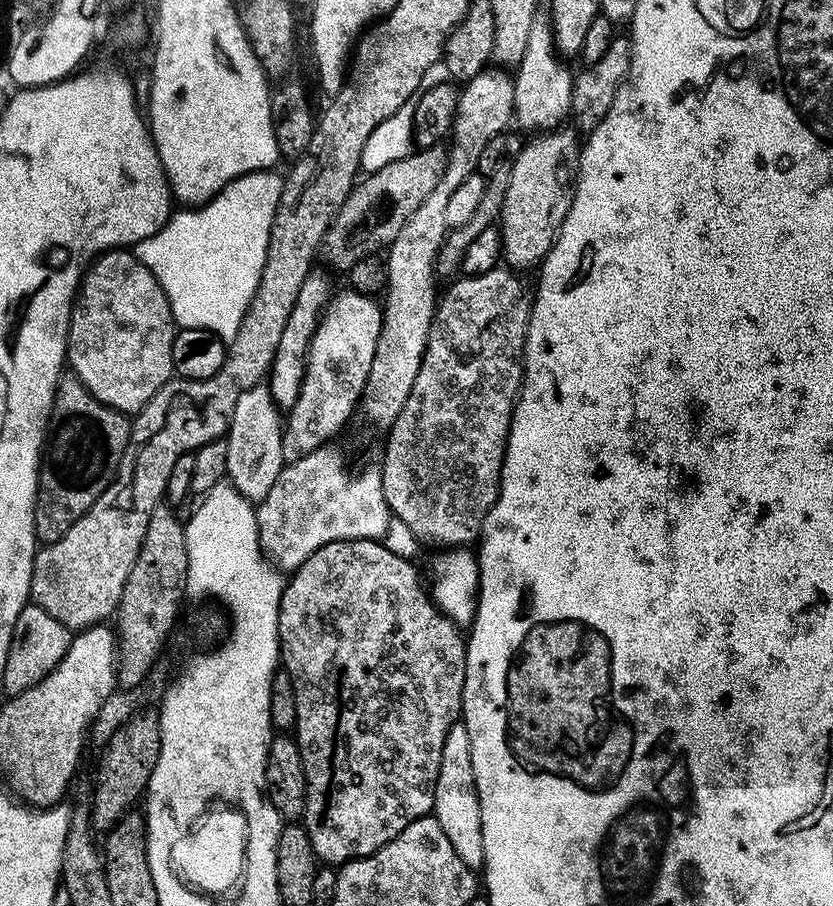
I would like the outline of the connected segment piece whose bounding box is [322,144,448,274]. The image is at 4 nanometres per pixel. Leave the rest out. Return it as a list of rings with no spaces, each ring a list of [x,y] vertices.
[[[435,144],[433,148],[416,150],[398,158],[382,166],[382,170],[367,173],[353,187],[324,235],[322,260],[324,256],[325,262],[333,268],[331,271],[347,274],[360,259],[387,249],[394,238],[398,238],[402,226],[406,226],[422,202],[426,202],[434,186],[438,186],[447,161],[445,145]]]

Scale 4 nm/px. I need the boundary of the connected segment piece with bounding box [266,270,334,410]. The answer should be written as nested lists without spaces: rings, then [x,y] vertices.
[[[319,270],[308,273],[306,282],[302,282],[302,290],[298,290],[294,310],[290,310],[290,319],[287,320],[286,326],[282,330],[282,339],[278,341],[278,350],[274,354],[274,362],[267,374],[266,383],[277,408],[281,410],[291,410],[294,402],[298,402],[298,394],[302,394],[302,382],[308,365],[310,342],[318,330],[329,300],[334,295],[331,280],[333,277],[328,276],[323,276]]]

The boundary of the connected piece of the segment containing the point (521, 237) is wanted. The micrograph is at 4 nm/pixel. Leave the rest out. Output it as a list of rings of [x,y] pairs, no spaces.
[[[568,126],[553,128],[533,135],[529,139],[532,140],[529,144],[521,146],[516,160],[511,161],[510,186],[506,186],[506,202],[502,202],[498,227],[504,247],[503,263],[513,270],[524,270],[520,268],[532,267],[532,269],[535,269],[547,258],[549,250],[556,241],[556,235],[560,233],[562,222],[572,205],[570,185],[574,180],[574,173],[578,167],[578,157],[582,147],[581,141],[579,139],[576,141],[575,135],[577,136],[577,133]]]

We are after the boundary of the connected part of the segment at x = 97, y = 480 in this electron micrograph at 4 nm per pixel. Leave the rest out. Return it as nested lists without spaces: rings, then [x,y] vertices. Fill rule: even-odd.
[[[74,374],[61,375],[56,393],[54,394],[54,402],[52,403],[52,413],[48,416],[48,427],[44,437],[44,446],[40,457],[40,478],[36,489],[36,509],[34,510],[34,522],[36,523],[36,539],[41,545],[53,544],[62,538],[62,534],[66,534],[66,530],[70,530],[70,526],[74,526],[74,522],[78,522],[78,518],[82,518],[82,514],[86,514],[90,510],[90,506],[94,506],[94,502],[98,502],[98,498],[116,479],[116,473],[120,471],[120,463],[124,457],[124,451],[128,445],[128,439],[132,436],[132,426],[129,417],[123,412],[114,410],[110,406],[106,406],[102,402],[98,402],[98,398],[94,398],[94,394],[90,394],[90,390],[86,390],[86,386]]]

